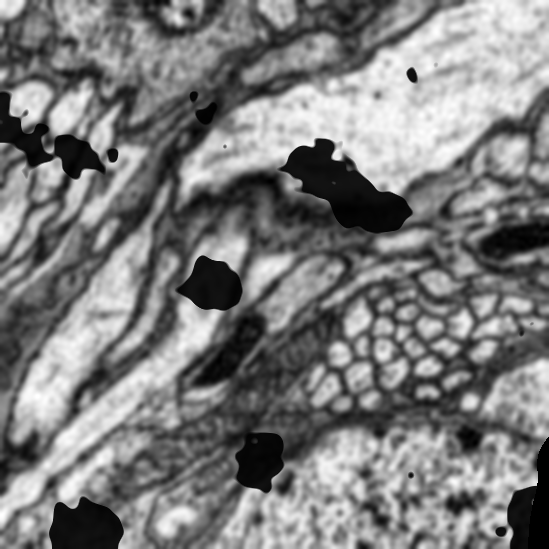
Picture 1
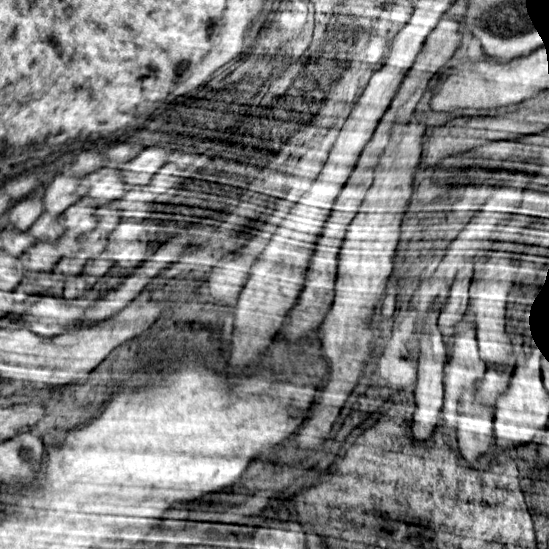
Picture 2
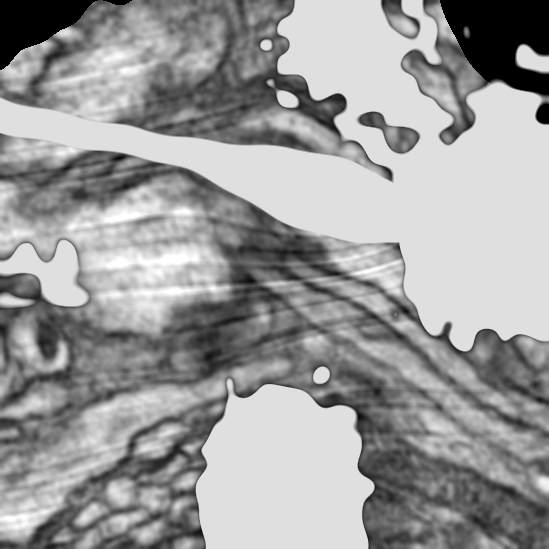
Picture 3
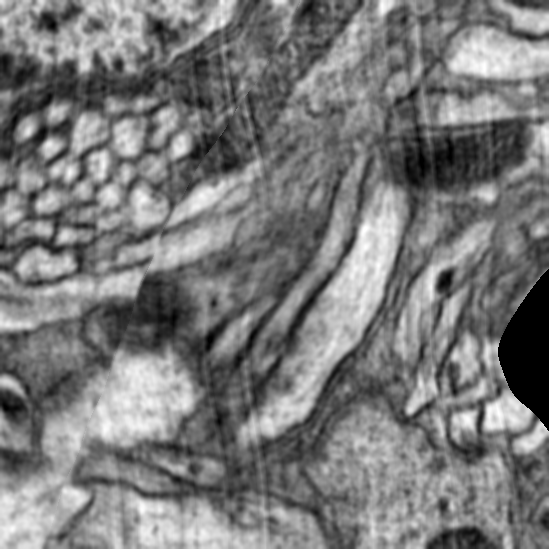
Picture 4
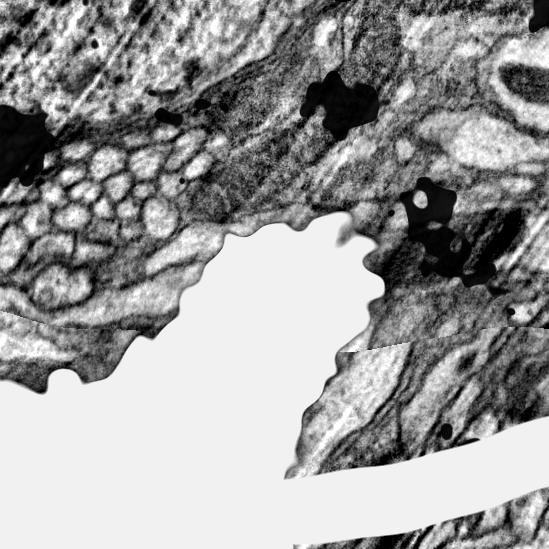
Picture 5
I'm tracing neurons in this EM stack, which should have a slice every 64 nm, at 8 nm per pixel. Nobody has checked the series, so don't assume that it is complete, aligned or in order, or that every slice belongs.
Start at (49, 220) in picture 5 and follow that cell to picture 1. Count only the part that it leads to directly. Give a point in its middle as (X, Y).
(456, 327)

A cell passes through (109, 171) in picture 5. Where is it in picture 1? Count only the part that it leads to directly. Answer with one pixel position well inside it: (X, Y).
(389, 375)

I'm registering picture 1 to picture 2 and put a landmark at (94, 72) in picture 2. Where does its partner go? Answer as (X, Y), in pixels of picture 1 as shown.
(348, 487)

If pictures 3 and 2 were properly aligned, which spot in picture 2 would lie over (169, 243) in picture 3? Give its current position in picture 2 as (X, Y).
(185, 438)

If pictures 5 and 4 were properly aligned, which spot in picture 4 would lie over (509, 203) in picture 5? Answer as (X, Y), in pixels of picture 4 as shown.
(515, 112)

